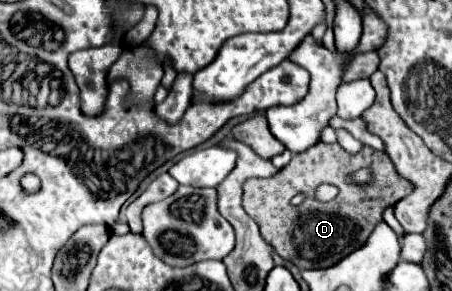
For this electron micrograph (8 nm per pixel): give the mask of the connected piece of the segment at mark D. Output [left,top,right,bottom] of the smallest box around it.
[243,143,413,269]

